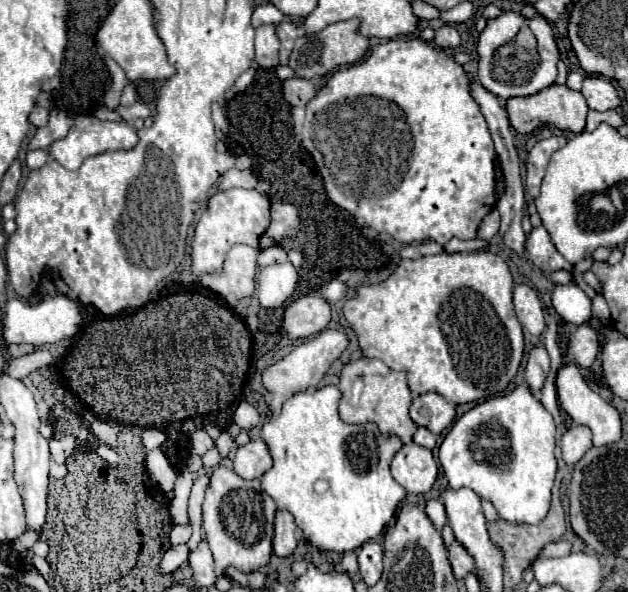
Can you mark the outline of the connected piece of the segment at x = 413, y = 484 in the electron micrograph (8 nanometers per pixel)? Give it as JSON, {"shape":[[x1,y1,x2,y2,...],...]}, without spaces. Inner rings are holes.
{"shape":[[405,443,391,461,391,475,407,493,423,495,437,479,437,463,427,447]]}

